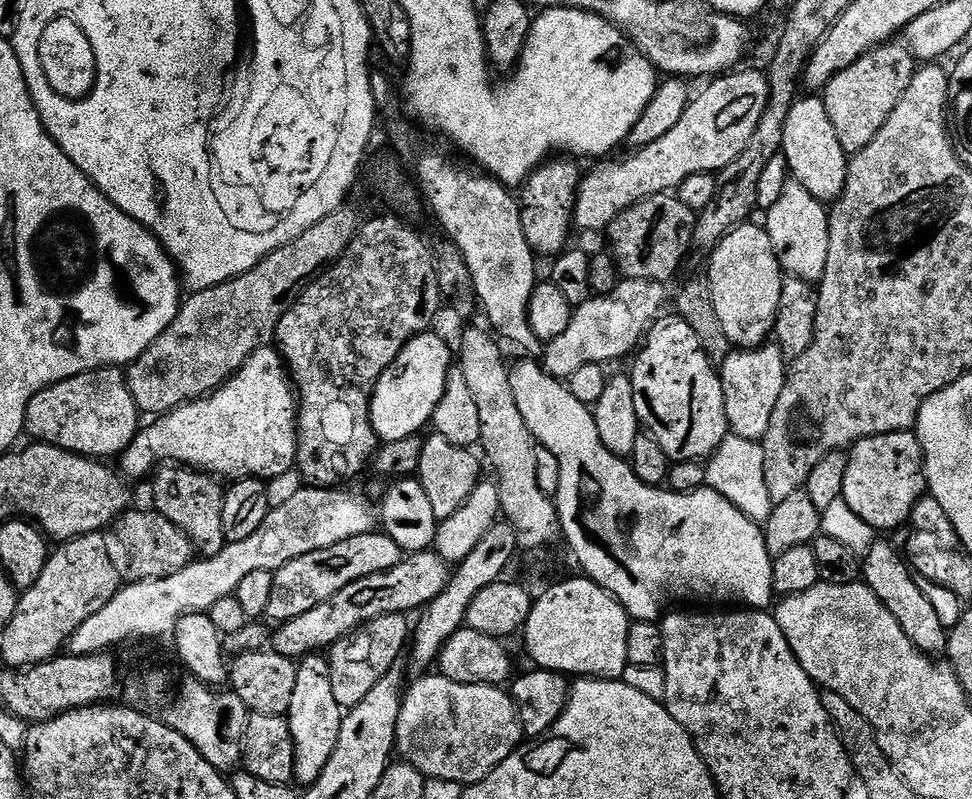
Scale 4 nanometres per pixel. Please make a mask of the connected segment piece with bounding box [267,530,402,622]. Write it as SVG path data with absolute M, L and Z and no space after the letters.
M380 530L358 534L354 538L346 538L346 542L338 542L334 546L326 546L310 554L302 554L302 558L294 558L286 562L286 566L276 569L267 619L283 622L290 618L298 618L298 614L314 610L318 602L334 598L334 594L342 590L342 586L350 586L350 582L358 582L358 578L370 578L370 574L382 574L398 566L401 559L398 542L394 542L394 538L384 535Z

